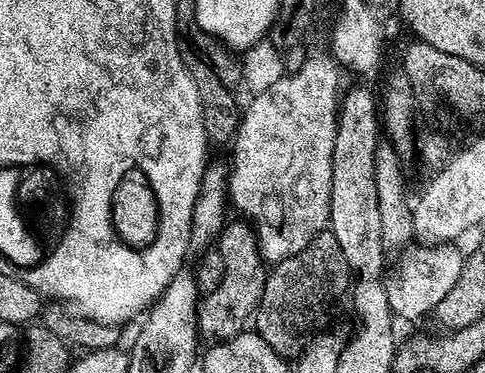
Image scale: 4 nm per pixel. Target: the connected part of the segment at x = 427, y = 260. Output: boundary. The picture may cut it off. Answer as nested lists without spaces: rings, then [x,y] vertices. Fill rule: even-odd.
[[[453,242],[441,243],[438,246],[420,247],[416,257],[405,256],[399,275],[394,275],[385,282],[387,302],[393,314],[400,320],[412,321],[426,314],[428,316],[436,309],[443,296],[451,290],[461,275],[464,266],[464,253]]]

